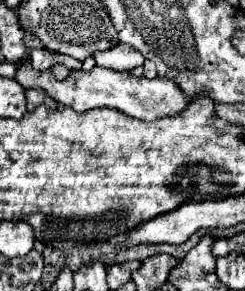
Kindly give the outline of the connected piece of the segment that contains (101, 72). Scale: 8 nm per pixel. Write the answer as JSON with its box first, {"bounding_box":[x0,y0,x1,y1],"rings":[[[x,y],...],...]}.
{"bounding_box":[16,64,188,122],"rings":[[[24,64],[18,68],[16,82],[20,82],[24,88],[40,88],[48,92],[56,102],[74,108],[76,112],[86,112],[92,108],[114,108],[124,112],[126,116],[132,116],[136,120],[152,122],[164,116],[174,116],[176,112],[184,110],[188,106],[188,96],[184,96],[182,88],[174,84],[170,78],[144,78],[144,76],[132,76],[130,72],[112,72],[108,68],[94,68],[90,72],[84,70],[74,70],[70,78],[64,82],[58,82],[48,70],[46,72],[36,72],[30,64]]]}

